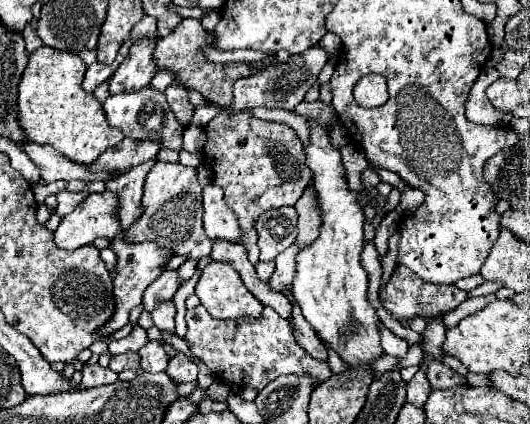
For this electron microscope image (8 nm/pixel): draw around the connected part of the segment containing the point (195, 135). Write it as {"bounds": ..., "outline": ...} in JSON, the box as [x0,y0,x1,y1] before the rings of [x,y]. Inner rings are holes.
{"bounds":[183,126,205,152],"outline":[[[187,126],[183,132],[183,148],[187,152],[201,152],[205,146],[205,130],[197,126]]]}

